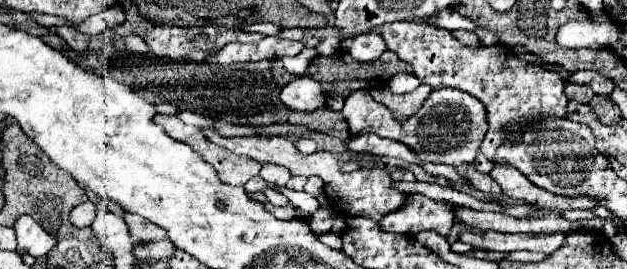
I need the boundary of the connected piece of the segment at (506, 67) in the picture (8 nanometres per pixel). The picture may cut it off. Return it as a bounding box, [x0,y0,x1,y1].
[378,22,566,160]

